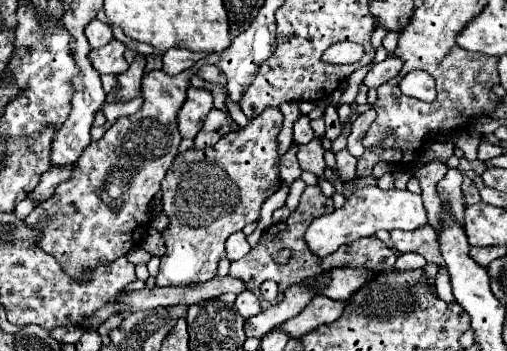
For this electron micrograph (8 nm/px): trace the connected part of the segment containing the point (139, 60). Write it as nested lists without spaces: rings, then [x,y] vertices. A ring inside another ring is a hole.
[[[138,54],[130,68],[116,76],[118,80],[118,88],[112,90],[110,94],[106,94],[106,102],[128,102],[136,96],[140,96],[140,82],[142,82],[142,76],[144,76],[144,66],[146,66],[146,60],[142,54]]]

